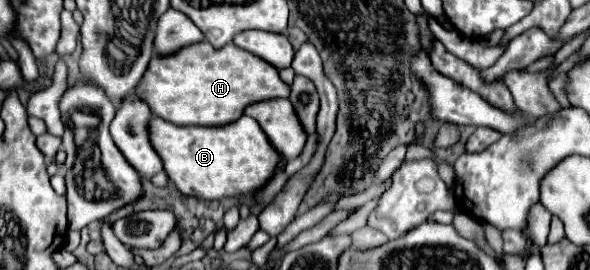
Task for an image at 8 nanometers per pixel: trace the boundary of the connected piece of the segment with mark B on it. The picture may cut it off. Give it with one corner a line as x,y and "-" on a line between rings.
246,115
226,127
176,127
174,123
152,117
148,135
154,151
162,159
168,179
184,191
184,195
196,195
200,199
252,193
274,175
276,159
280,159
258,123

